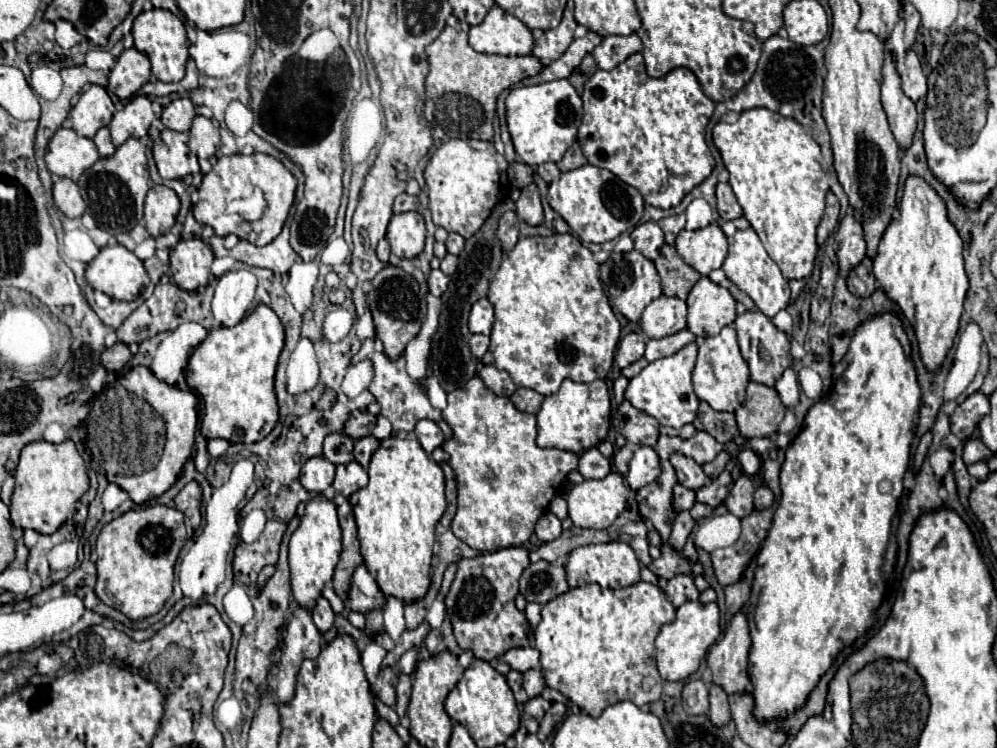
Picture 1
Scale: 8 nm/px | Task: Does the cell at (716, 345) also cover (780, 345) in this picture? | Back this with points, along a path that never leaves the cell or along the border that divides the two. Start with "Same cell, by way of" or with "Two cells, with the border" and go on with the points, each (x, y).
Two cells, with the border (733, 325), (737, 332), (739, 347), (742, 356), (744, 357), (744, 360), (746, 361), (746, 364), (749, 368), (750, 381)

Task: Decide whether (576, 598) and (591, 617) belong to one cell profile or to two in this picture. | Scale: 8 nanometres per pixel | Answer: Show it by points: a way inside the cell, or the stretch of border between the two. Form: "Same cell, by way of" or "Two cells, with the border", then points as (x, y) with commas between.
Same cell, by way of (595, 610)

